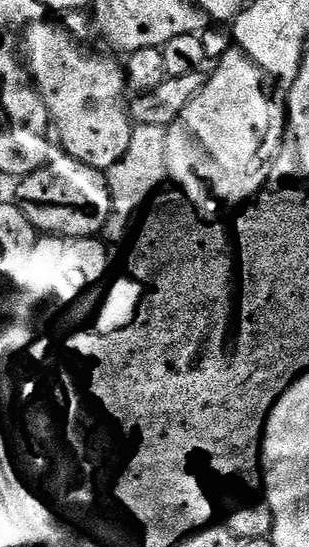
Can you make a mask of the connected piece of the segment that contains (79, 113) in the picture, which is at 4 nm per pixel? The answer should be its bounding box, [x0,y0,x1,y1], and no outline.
[21,20,133,170]

